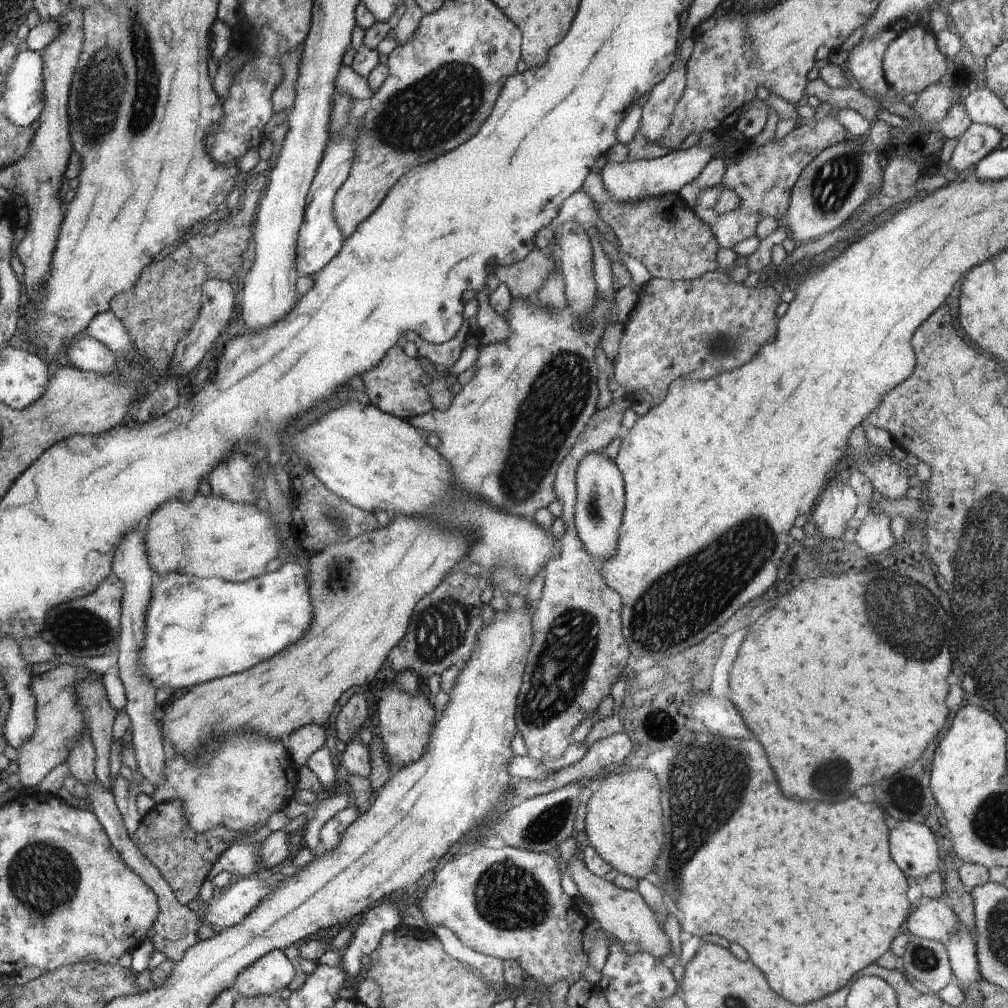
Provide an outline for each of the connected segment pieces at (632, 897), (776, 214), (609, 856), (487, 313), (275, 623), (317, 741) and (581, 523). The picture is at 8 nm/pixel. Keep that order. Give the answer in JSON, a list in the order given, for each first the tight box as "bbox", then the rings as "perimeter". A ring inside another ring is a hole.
[{"bbox":[567,854,670,960],"perimeter":[[[577,854],[570,858],[567,863],[568,873],[576,883],[581,896],[589,901],[593,912],[593,918],[599,923],[602,930],[605,930],[613,940],[619,941],[622,945],[630,945],[632,942],[638,946],[639,952],[646,952],[661,960],[670,954],[670,940],[668,935],[660,928],[655,912],[644,902],[644,898],[638,890],[624,890],[618,888],[614,883],[605,878],[594,876]]]},{"bbox":[694,113,849,249],"perimeter":[[[832,113],[820,120],[814,117],[814,120],[802,126],[796,126],[782,140],[776,142],[775,139],[772,139],[765,146],[760,146],[756,150],[748,148],[734,157],[728,164],[720,185],[706,188],[704,192],[700,192],[696,198],[696,206],[694,206],[695,214],[708,224],[718,246],[733,249],[738,242],[752,238],[755,235],[758,220],[764,216],[784,219],[789,207],[790,191],[798,180],[801,170],[808,166],[812,158],[816,158],[816,155],[820,154],[828,144],[834,145],[842,140],[849,140],[849,136],[842,138],[842,132],[838,128],[837,118],[834,118]],[[724,187],[734,191],[738,196],[739,207],[719,215],[714,207]]]},{"bbox":[585,766,664,880],"perimeter":[[[641,766],[630,772],[610,774],[603,779],[600,788],[593,792],[586,804],[585,831],[590,841],[588,844],[596,850],[604,862],[608,862],[619,874],[640,880],[650,872],[654,872],[656,858],[660,856],[660,850],[664,844],[660,782],[654,774],[644,770]]]},{"bbox":[477,292,512,346],"perimeter":[[[477,292],[478,314],[477,325],[480,328],[480,346],[493,342],[506,340],[512,332],[508,328],[508,322],[492,308],[488,292]]]},{"bbox":[140,547,312,690],"perimeter":[[[285,547],[280,559],[281,569],[241,583],[222,578],[201,579],[177,572],[161,576],[160,582],[151,590],[146,610],[146,636],[140,650],[140,670],[156,689],[182,690],[244,672],[270,660],[306,634],[312,620],[312,600],[306,580],[309,558],[300,560]]]},{"bbox":[282,724,327,768],"perimeter":[[[310,724],[310,726],[298,728],[296,732],[292,732],[282,740],[298,768],[306,766],[308,758],[326,744],[327,738],[324,731],[322,725]]]},{"bbox":[574,452,625,562],"perimeter":[[[601,452],[598,454],[588,454],[584,460],[578,464],[576,472],[577,498],[575,504],[574,526],[576,534],[584,544],[584,548],[592,557],[594,562],[602,562],[604,558],[612,558],[618,554],[618,530],[622,526],[622,516],[624,516],[625,505],[625,486],[622,473],[615,462],[610,462],[606,455]]]}]

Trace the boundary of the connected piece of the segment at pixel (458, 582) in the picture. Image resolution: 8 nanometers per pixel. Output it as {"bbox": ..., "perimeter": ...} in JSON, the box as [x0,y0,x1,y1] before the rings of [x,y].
{"bbox":[388,572,484,681],"perimeter":[[[456,572],[446,575],[436,590],[424,596],[414,608],[402,643],[396,644],[388,654],[394,673],[410,670],[418,679],[426,681],[433,674],[442,674],[451,666],[468,662],[476,648],[476,638],[484,628],[482,588],[482,580],[477,576]]]}

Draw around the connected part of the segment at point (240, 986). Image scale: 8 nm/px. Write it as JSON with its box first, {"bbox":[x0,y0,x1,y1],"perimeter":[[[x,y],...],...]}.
{"bbox":[231,950,296,998],"perimeter":[[[272,950],[264,954],[260,960],[252,962],[252,966],[244,968],[236,976],[231,988],[242,998],[274,995],[290,986],[290,982],[294,980],[294,974],[296,974],[296,968],[283,951]]]}

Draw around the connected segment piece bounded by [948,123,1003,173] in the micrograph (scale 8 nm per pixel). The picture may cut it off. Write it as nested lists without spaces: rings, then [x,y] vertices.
[[[973,123],[960,136],[948,164],[956,173],[969,171],[973,165],[996,150],[1002,138],[1002,133],[996,128]]]

